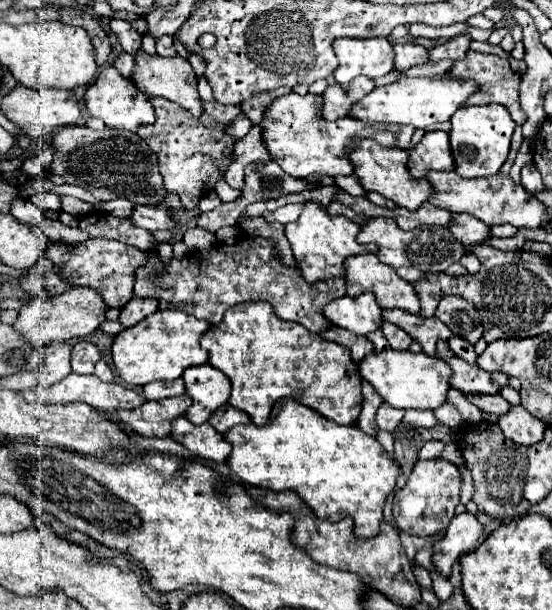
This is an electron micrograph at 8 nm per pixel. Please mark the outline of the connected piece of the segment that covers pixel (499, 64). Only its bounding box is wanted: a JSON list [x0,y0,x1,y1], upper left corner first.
[449,50,525,126]

